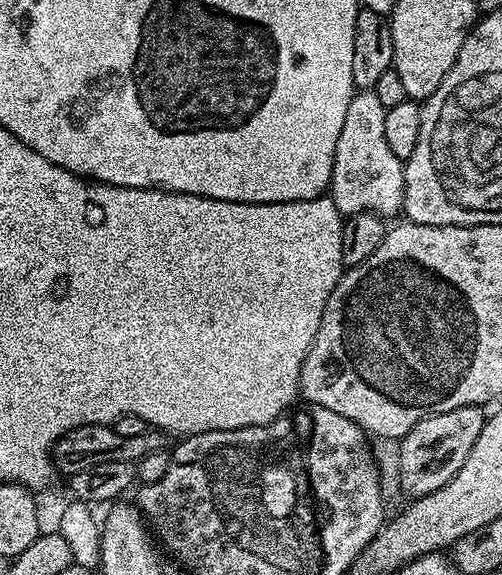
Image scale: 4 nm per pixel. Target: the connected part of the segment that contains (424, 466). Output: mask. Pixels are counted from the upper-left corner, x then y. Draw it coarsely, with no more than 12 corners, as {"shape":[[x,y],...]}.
{"shape":[[480,406],[427,416],[399,441],[409,497],[450,482],[478,442]]}

